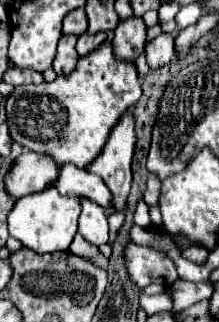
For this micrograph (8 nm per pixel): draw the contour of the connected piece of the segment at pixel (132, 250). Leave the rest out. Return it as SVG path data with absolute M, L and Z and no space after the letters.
M127 243L125 247L125 267L129 279L139 287L147 287L151 283L159 283L163 287L171 287L177 279L177 269L173 259L163 251L149 245Z

